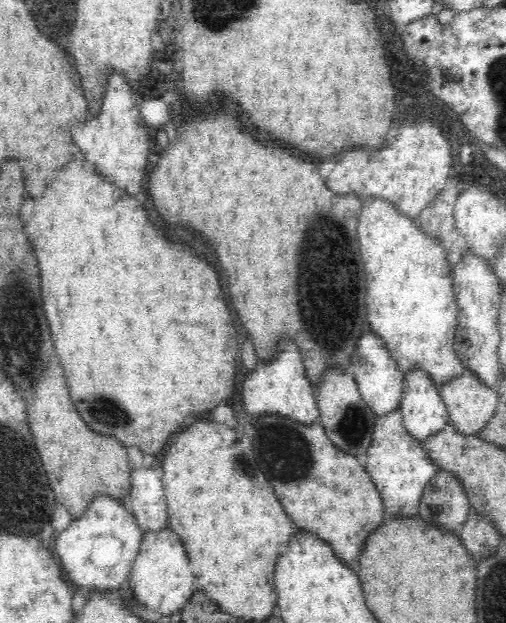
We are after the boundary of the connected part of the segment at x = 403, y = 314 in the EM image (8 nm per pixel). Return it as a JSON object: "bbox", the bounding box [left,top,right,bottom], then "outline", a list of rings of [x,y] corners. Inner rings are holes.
{"bbox":[357,195,464,387],"outline":[[[367,195],[362,200],[357,232],[367,275],[366,323],[376,334],[380,334],[401,371],[406,373],[410,369],[423,367],[431,375],[434,384],[440,387],[444,382],[460,377],[464,368],[455,351],[458,302],[453,287],[453,268],[448,262],[446,250],[440,246],[440,238],[428,234],[420,227],[418,219],[402,214],[400,208],[388,198]]]}

